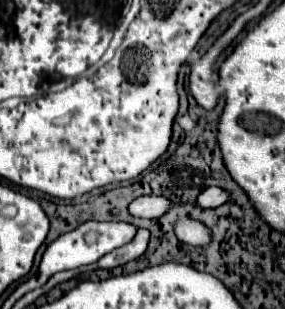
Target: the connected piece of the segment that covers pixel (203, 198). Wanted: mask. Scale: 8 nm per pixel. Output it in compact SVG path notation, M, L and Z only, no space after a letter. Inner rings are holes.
M207 188L207 190L203 190L203 194L199 194L195 198L195 206L199 206L199 208L217 208L217 206L225 204L227 198L229 198L229 194L225 190Z

